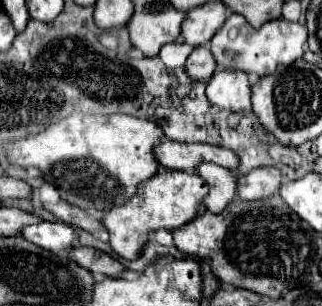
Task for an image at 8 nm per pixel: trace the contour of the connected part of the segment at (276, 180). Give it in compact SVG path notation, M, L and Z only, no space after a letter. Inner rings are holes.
M259 167L237 181L237 195L241 201L267 199L279 191L281 173L275 167Z

